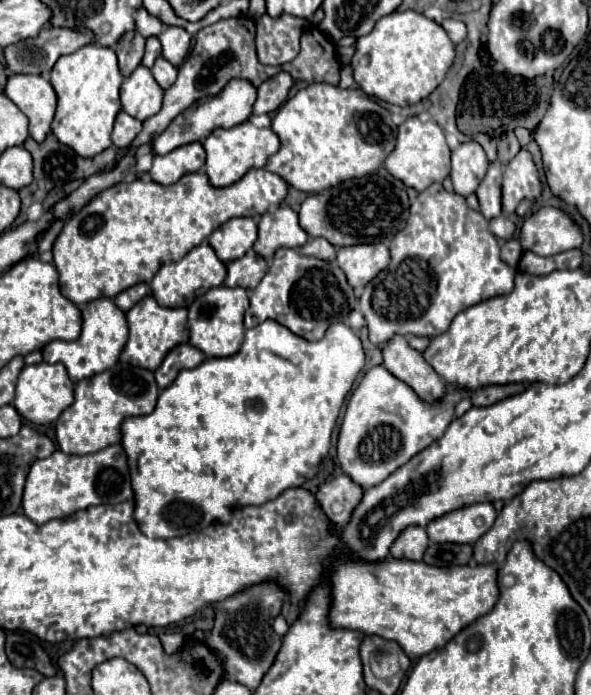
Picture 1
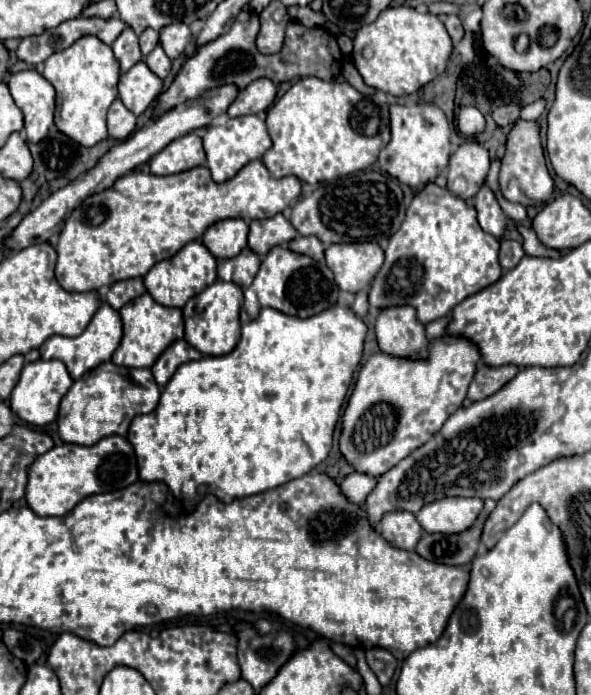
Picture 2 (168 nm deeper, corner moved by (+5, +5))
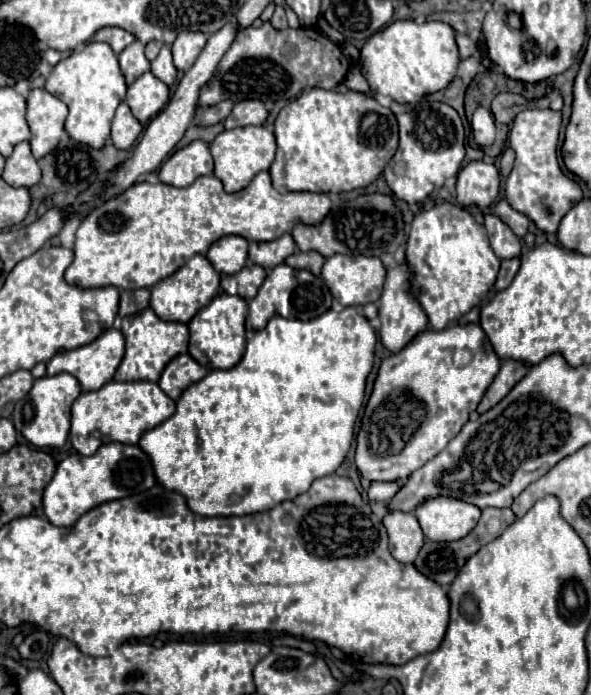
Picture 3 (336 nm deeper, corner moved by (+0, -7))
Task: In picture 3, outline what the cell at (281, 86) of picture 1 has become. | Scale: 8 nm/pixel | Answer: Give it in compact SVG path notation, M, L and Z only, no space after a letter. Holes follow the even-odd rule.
M243 100L237 102L231 114L225 118L225 130L249 126L249 124L263 124L267 120L267 108L261 100Z

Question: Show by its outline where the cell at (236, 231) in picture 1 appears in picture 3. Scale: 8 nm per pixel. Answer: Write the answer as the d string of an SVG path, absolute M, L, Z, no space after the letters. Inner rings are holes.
M223 236L211 244L207 260L219 274L237 274L247 260L247 240L241 236Z

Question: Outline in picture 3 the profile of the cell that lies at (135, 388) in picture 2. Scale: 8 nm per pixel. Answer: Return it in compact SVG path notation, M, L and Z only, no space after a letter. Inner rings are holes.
M111 380L95 392L83 392L71 408L71 444L89 456L105 442L137 444L141 434L155 428L175 412L175 402L155 382L115 382Z

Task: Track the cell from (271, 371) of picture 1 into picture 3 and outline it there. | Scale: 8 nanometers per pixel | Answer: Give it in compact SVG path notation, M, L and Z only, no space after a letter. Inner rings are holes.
M353 306L343 308L341 312L335 310L327 310L321 316L301 322L301 320L287 320L283 316L273 316L269 320L269 324L255 332L253 338L247 342L247 350L245 356L241 358L241 362L229 370L211 370L203 380L191 384L183 396L177 402L177 410L171 418L167 418L165 422L161 422L157 428L145 432L145 436L141 436L139 446L149 454L149 458L153 460L153 468L157 472L157 480L175 492L181 492L187 498L187 504L193 512L203 514L203 516L243 516L243 514L253 514L253 512L263 512L263 510L271 510L277 504L285 502L285 500L293 500L295 496L303 494L309 490L311 482L315 478L323 478L329 474L335 474L335 470L341 466L341 462L345 460L351 442L353 442L353 434L355 434L355 420L359 416L359 410L363 406L365 400L365 382L367 376L373 368L373 358L375 358L375 344L377 344L377 334L371 328L371 324L367 322L365 316L357 314ZM231 496L239 496L239 502L231 502Z

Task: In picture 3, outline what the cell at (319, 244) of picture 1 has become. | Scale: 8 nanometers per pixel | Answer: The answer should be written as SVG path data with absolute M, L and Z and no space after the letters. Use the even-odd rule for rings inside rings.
M295 252L293 256L289 256L289 258L285 260L285 264L289 264L291 268L309 270L309 272L313 272L315 276L321 274L323 262L325 262L325 258L323 258L319 252Z

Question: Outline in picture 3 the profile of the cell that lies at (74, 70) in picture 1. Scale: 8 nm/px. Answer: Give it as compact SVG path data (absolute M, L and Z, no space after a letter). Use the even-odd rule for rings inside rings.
M89 42L71 56L61 60L47 78L45 90L63 100L69 106L69 116L65 120L65 130L69 136L91 148L103 148L109 140L109 128L115 108L125 98L125 78L121 74L118 56L105 42Z

